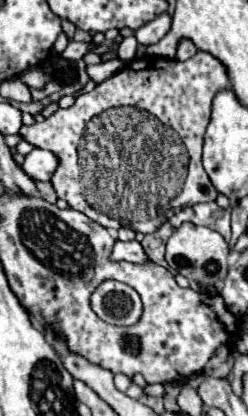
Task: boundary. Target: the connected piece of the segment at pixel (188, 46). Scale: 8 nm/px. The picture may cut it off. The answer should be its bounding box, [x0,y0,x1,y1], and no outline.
[177,39,195,61]

